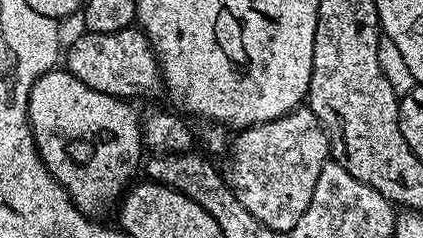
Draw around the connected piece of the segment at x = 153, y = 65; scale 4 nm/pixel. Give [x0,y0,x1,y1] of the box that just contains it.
[65,28,161,100]

